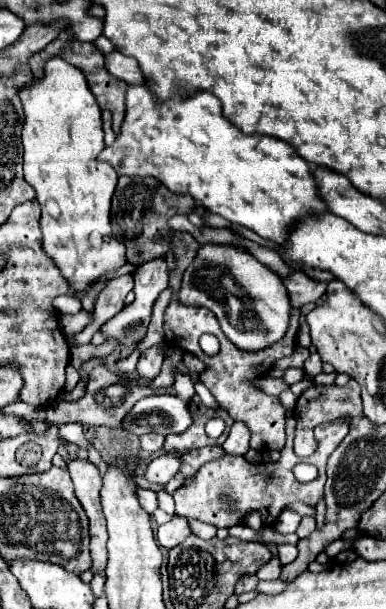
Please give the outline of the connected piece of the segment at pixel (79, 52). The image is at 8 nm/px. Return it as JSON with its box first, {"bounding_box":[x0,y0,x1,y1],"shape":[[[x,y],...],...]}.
{"bounding_box":[29,33,127,135],"shape":[[[61,33],[53,43],[49,43],[43,51],[39,51],[37,55],[33,55],[33,59],[29,59],[29,67],[33,71],[33,75],[37,79],[43,79],[43,71],[45,71],[45,59],[51,59],[55,55],[61,55],[61,59],[65,59],[67,63],[71,63],[73,67],[77,67],[79,71],[83,71],[85,79],[87,79],[87,85],[91,89],[91,93],[95,95],[97,103],[101,109],[109,109],[113,113],[113,131],[115,135],[119,135],[119,129],[121,129],[121,123],[125,119],[125,91],[127,91],[127,83],[113,77],[107,69],[105,69],[105,55],[93,45],[93,43],[81,43],[75,39],[75,35],[71,33]]]}

